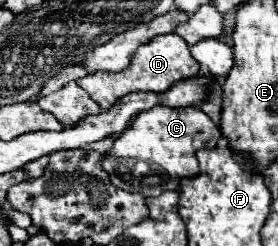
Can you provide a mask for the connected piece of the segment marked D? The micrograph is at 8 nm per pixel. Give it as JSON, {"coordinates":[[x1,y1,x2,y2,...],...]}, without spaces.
{"coordinates":[[164,34,164,36,156,36,148,44,140,46,126,70,116,72,116,74,114,72,94,72,94,74,80,78,76,84,80,88,84,88,90,94,90,98,102,110,110,110,126,94,132,94,132,92,166,92,182,80,196,78,198,72,200,72,200,64,196,60,192,60,190,48,184,42,184,38,180,38,178,34]]}

